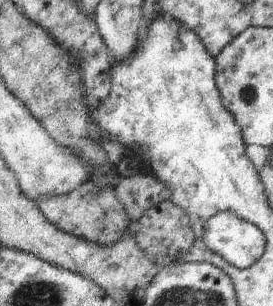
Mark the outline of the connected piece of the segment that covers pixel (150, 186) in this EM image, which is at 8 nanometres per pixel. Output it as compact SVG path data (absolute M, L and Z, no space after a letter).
M139 173L121 178L114 187L114 192L124 205L130 223L131 221L135 223L145 209L151 209L159 202L170 199L170 193L165 189L162 181L155 176Z

